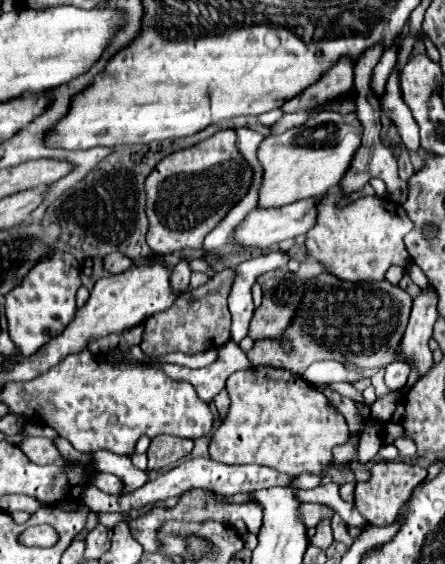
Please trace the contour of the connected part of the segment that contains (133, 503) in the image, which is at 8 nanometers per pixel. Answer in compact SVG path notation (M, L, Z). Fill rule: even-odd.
M188 458L184 462L180 462L176 468L160 474L158 478L146 482L142 488L134 490L132 494L122 494L122 496L112 496L106 494L102 490L98 490L94 484L88 486L88 490L84 490L84 498L82 502L92 510L92 512L120 512L120 510L138 510L144 508L146 504L158 502L158 500L168 500L168 498L178 498L180 494L184 494L184 490L190 488L202 488L208 490L216 496L228 496L228 494L236 494L236 492L256 492L260 488L270 488L270 486L292 486L290 484L292 476L288 474L280 474L272 468L264 468L264 466L256 466L256 464L242 464L242 466L228 466L228 464L220 464L214 462L210 458Z

